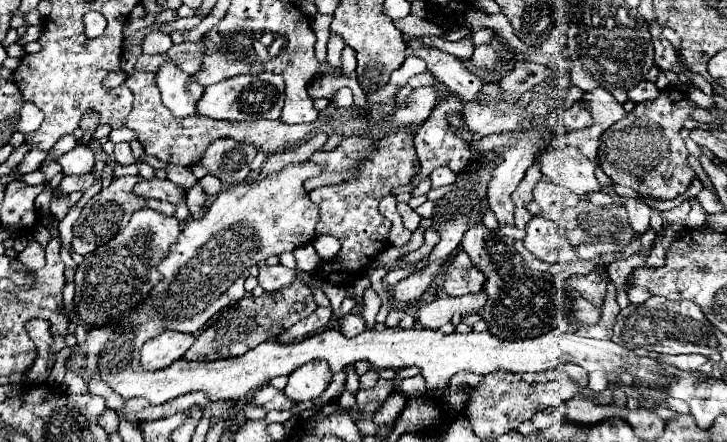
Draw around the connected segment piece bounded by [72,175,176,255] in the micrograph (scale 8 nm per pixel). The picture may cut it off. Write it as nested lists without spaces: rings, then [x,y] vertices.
[[[118,177],[112,179],[110,187],[102,189],[98,195],[94,195],[82,209],[80,219],[74,223],[74,241],[72,241],[72,249],[80,255],[92,253],[94,249],[98,249],[100,245],[104,245],[106,241],[110,241],[120,229],[124,229],[132,217],[132,213],[136,213],[138,209],[144,207],[152,207],[156,211],[160,211],[162,215],[172,217],[176,213],[176,207],[172,203],[166,201],[152,201],[152,199],[144,199],[140,195],[136,195],[132,189],[136,187],[136,183],[140,183],[142,177]]]

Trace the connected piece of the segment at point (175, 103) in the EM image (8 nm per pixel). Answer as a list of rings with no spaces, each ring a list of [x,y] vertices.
[[[170,57],[156,71],[156,83],[162,103],[176,115],[188,117],[196,113],[196,101],[202,97],[204,87],[188,73],[184,73]]]

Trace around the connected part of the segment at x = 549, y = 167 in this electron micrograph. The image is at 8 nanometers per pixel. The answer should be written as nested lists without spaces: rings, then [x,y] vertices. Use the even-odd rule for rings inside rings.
[[[546,145],[536,157],[536,163],[552,183],[568,187],[580,199],[584,199],[586,193],[600,189],[598,179],[594,175],[596,163],[584,157],[576,147],[568,145],[562,149],[550,149],[550,145]]]

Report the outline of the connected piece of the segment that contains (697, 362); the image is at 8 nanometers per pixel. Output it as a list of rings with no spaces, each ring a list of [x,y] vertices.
[[[660,355],[660,361],[670,363],[678,369],[684,369],[684,371],[700,369],[700,365],[706,363],[706,359],[702,355]]]

